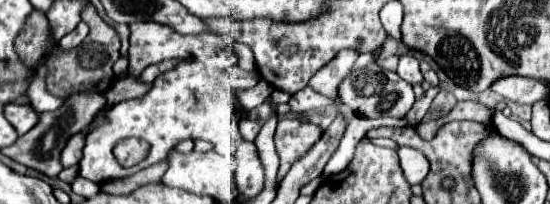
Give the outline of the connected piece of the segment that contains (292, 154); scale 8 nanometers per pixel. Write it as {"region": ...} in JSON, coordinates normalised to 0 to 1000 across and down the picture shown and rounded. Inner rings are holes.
{"region":[[[509,578],[498,657],[502,745],[509,765],[509,824],[505,824],[505,902],[524,853],[527,814],[564,735],[567,706],[578,696],[585,667],[585,627],[575,608],[545,598],[538,578]]]}

